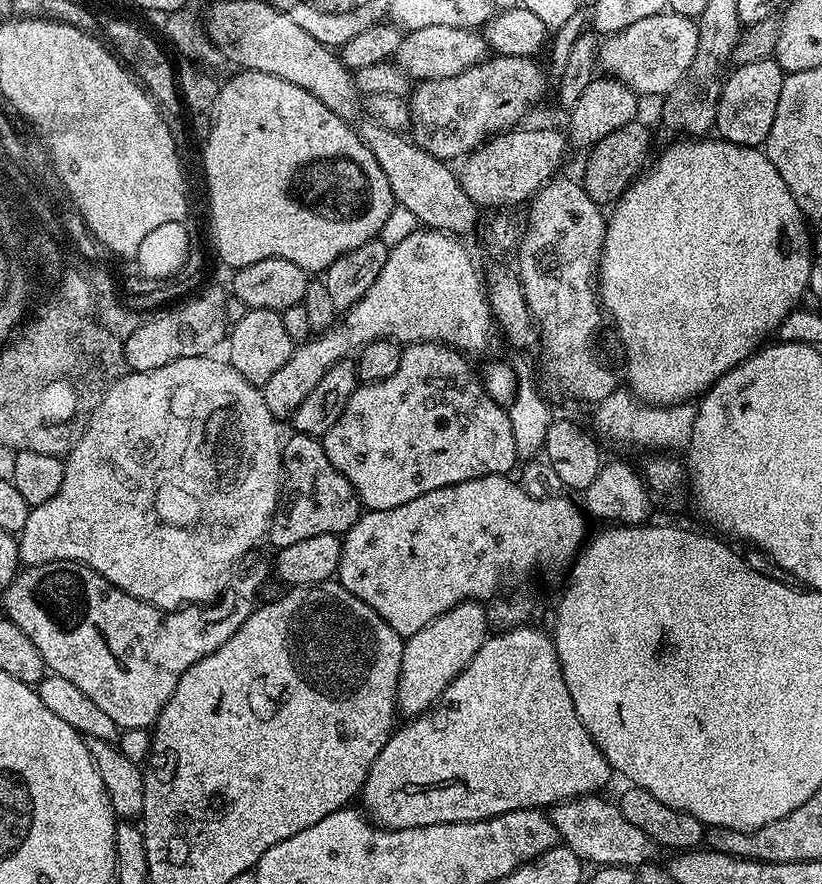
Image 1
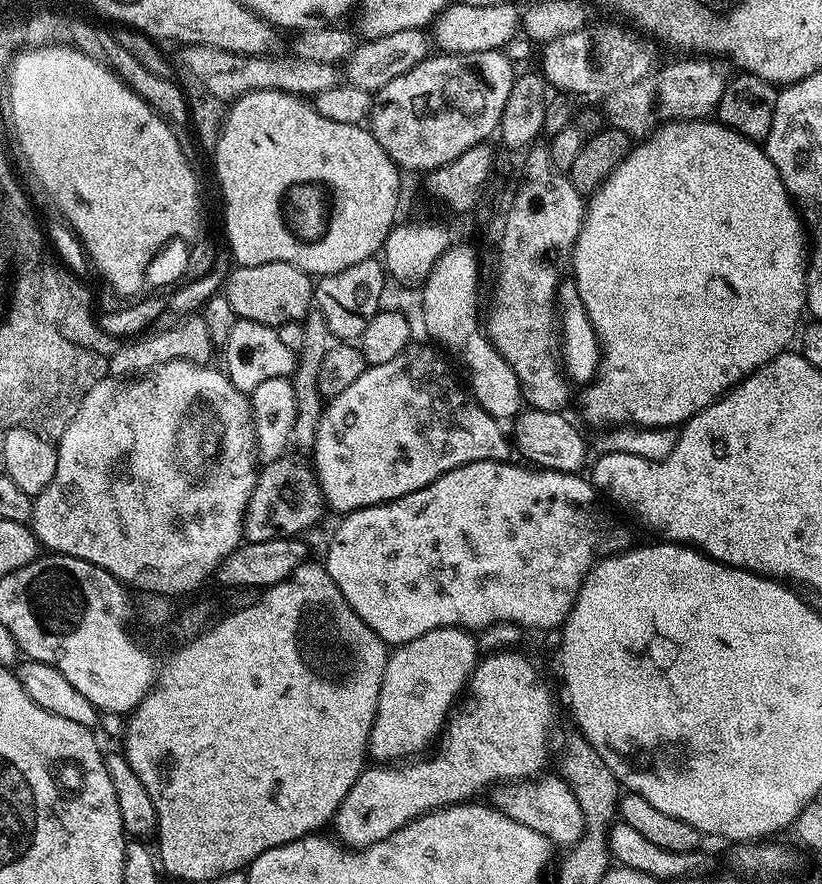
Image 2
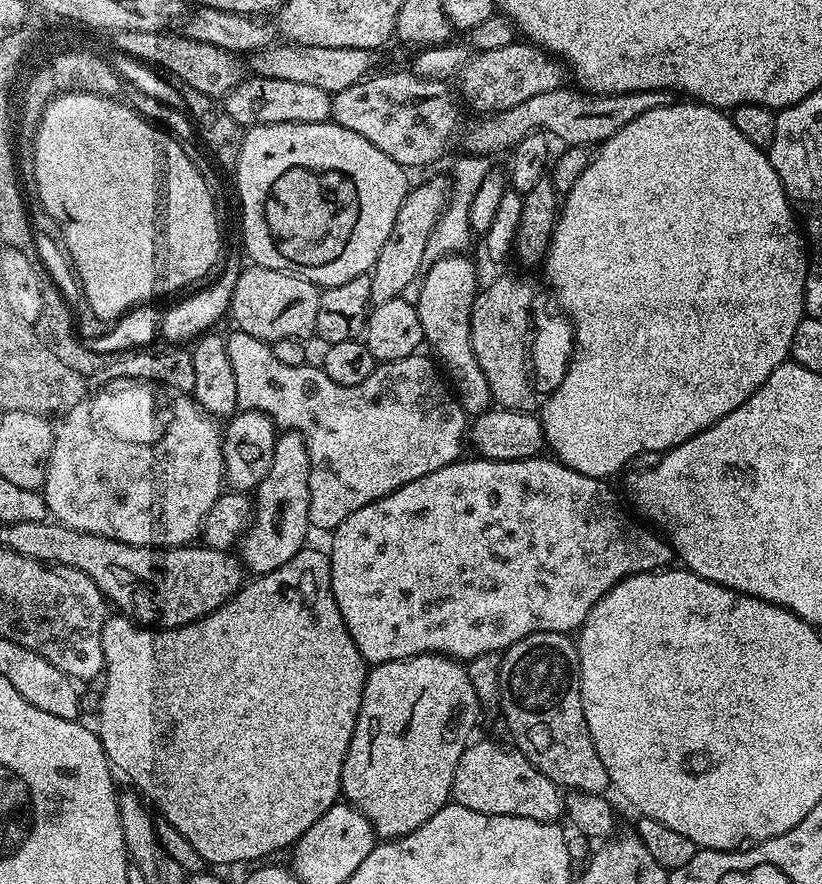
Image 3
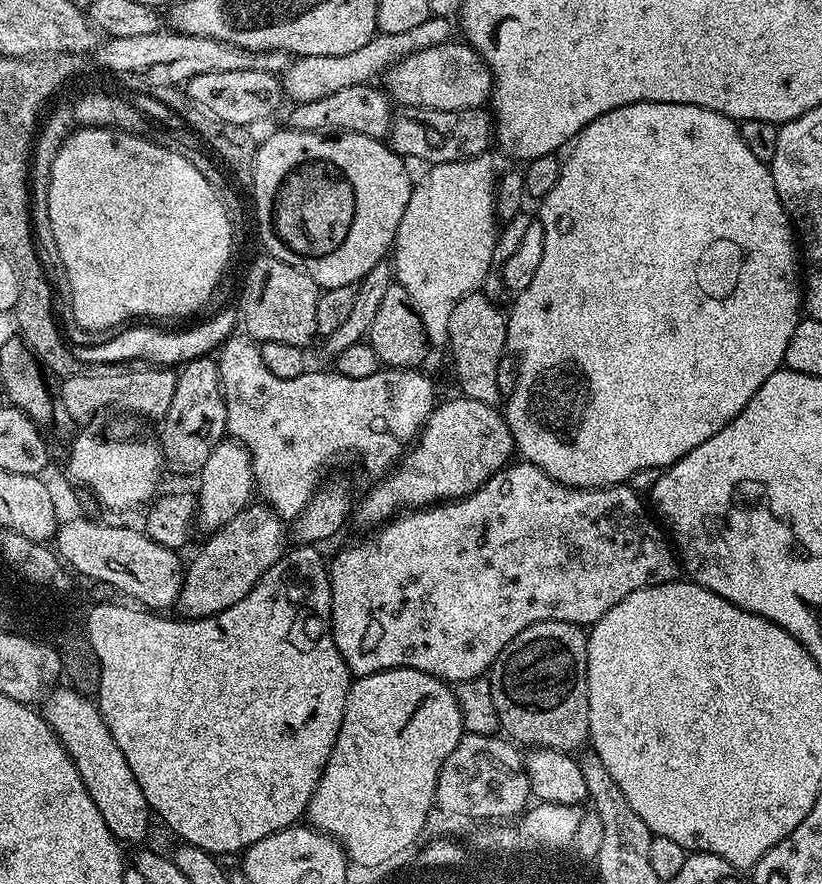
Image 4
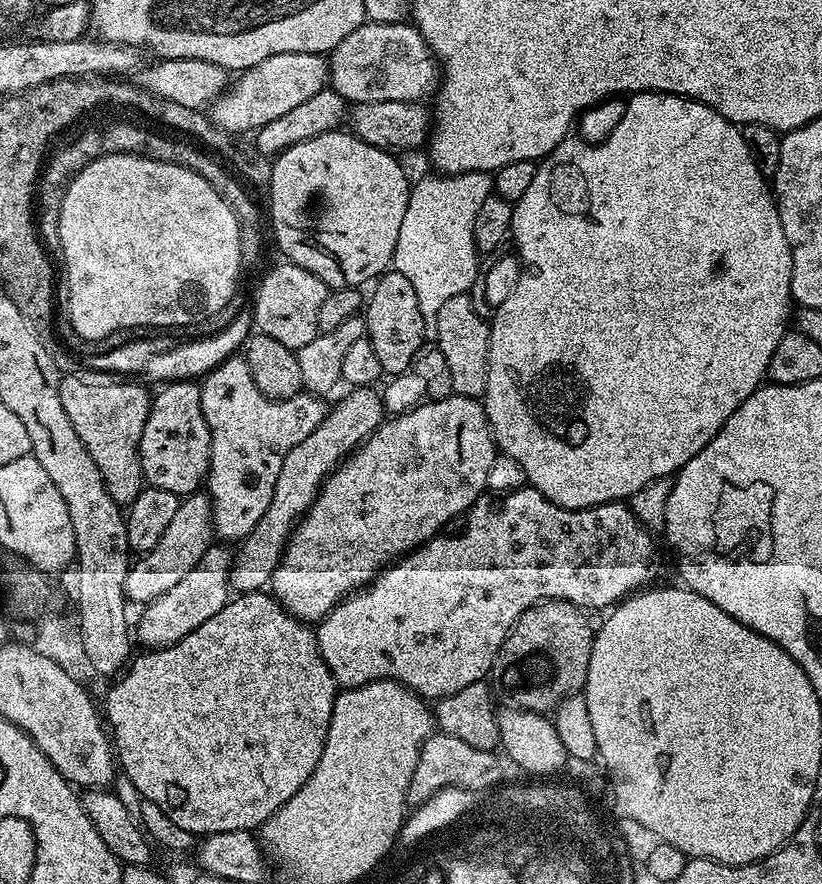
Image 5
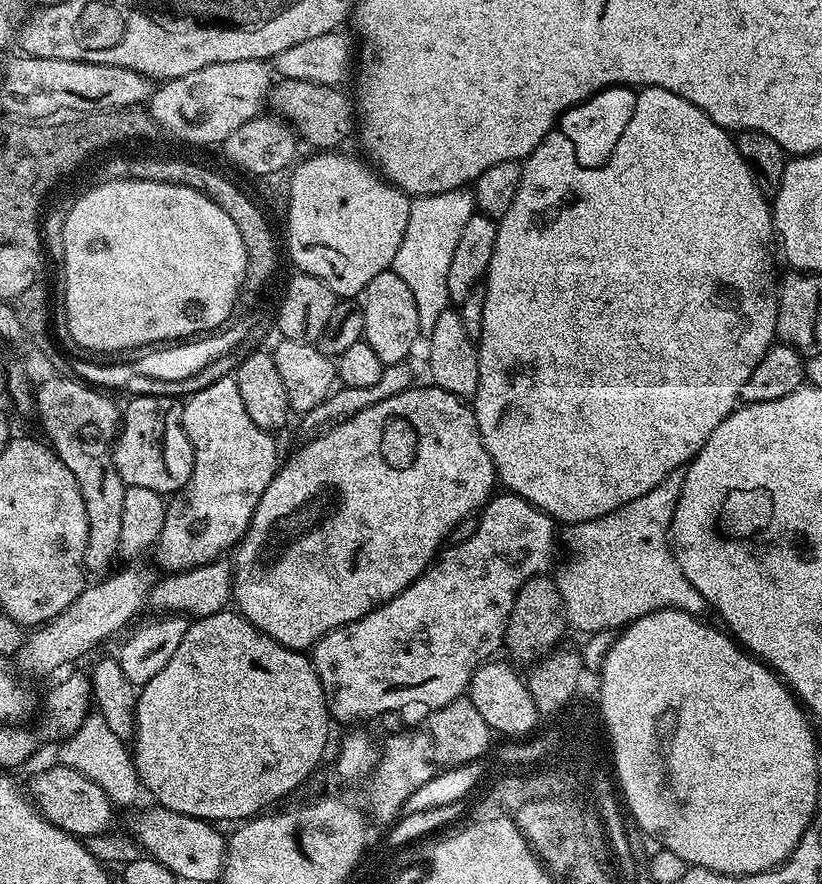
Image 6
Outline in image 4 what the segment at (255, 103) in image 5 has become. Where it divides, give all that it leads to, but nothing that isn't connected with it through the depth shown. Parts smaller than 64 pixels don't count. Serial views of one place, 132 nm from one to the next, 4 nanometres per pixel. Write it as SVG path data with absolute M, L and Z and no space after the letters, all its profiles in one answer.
M433 14L422 26L413 26L403 34L386 34L380 32L366 42L366 46L358 50L350 50L350 54L318 54L317 56L301 56L293 59L288 69L282 73L282 92L292 102L314 102L314 98L326 98L326 94L334 94L345 86L358 86L383 77L384 73L403 56L409 56L418 50L430 50L430 46L449 43L453 39L454 24L444 16Z

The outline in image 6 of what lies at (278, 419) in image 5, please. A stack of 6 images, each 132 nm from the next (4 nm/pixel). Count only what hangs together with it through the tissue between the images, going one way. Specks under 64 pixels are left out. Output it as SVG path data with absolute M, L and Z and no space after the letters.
M224 376L218 382L198 390L193 396L187 397L183 405L182 426L186 430L186 438L190 438L194 466L186 486L167 501L166 522L162 522L162 534L158 545L160 564L168 568L164 570L197 568L200 564L221 559L227 548L235 549L244 539L254 510L262 494L266 494L266 486L270 486L270 482L276 477L278 467L277 437L259 428L254 418L246 414L242 394L232 376Z

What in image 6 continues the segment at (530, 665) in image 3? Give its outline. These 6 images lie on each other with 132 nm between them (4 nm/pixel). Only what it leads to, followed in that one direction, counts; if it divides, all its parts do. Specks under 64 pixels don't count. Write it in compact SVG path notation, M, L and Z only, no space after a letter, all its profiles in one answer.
M547 575L535 576L520 587L514 598L514 606L508 615L508 625L504 631L503 647L513 656L513 661L521 660L524 666L531 665L537 658L553 651L561 643L566 629L564 604L560 601L560 591L555 579Z

